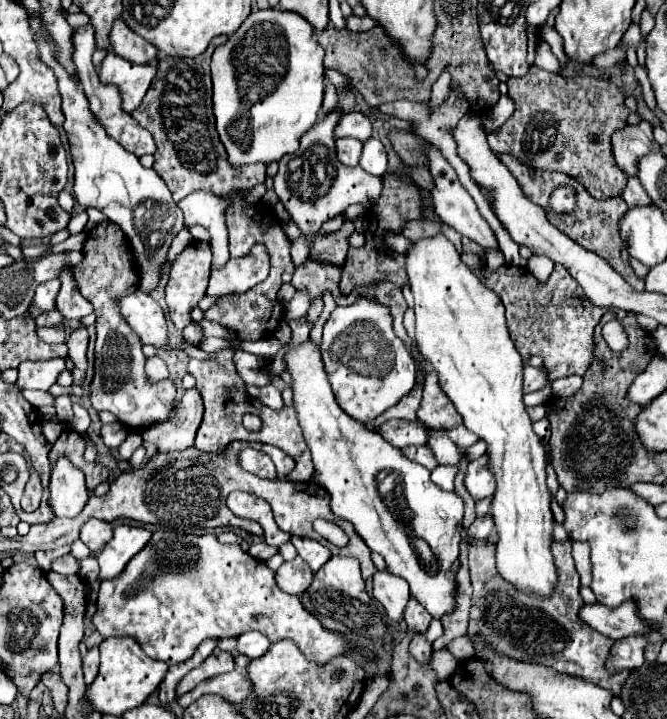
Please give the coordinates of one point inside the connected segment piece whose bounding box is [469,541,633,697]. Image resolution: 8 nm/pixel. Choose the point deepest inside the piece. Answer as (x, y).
(547, 631)

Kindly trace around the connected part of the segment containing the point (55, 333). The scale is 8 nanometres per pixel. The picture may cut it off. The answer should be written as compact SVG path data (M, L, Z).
M41 327L37 335L47 343L65 343L65 329L63 327Z

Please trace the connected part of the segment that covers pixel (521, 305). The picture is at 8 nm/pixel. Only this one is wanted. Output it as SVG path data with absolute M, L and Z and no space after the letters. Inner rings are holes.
M481 265L475 267L475 273L503 299L511 339L525 363L531 355L543 357L551 381L585 373L585 369L591 365L595 347L593 329L601 319L601 309L585 297L583 289L565 267L555 265L555 271L545 285L537 283L527 269L517 269L515 265L503 265L491 273L485 265Z

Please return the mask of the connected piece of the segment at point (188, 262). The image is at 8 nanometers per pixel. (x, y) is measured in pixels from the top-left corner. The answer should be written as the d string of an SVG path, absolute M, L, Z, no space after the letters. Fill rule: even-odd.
M191 241L175 259L167 283L167 305L169 305L169 315L171 321L175 323L177 329L187 327L191 323L191 309L197 307L201 297L207 291L207 279L211 271L211 247L207 241Z

